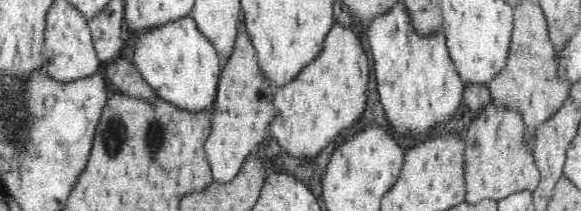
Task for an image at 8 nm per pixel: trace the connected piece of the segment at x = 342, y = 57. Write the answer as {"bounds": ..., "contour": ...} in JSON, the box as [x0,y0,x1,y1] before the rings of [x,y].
{"bounds":[269,20,370,160],"contour":[[[334,20],[320,54],[302,66],[290,83],[275,89],[275,120],[270,125],[269,135],[276,146],[298,160],[316,158],[330,142],[344,136],[362,118],[367,102],[368,76],[370,63],[360,39],[350,27],[343,27]]]}

